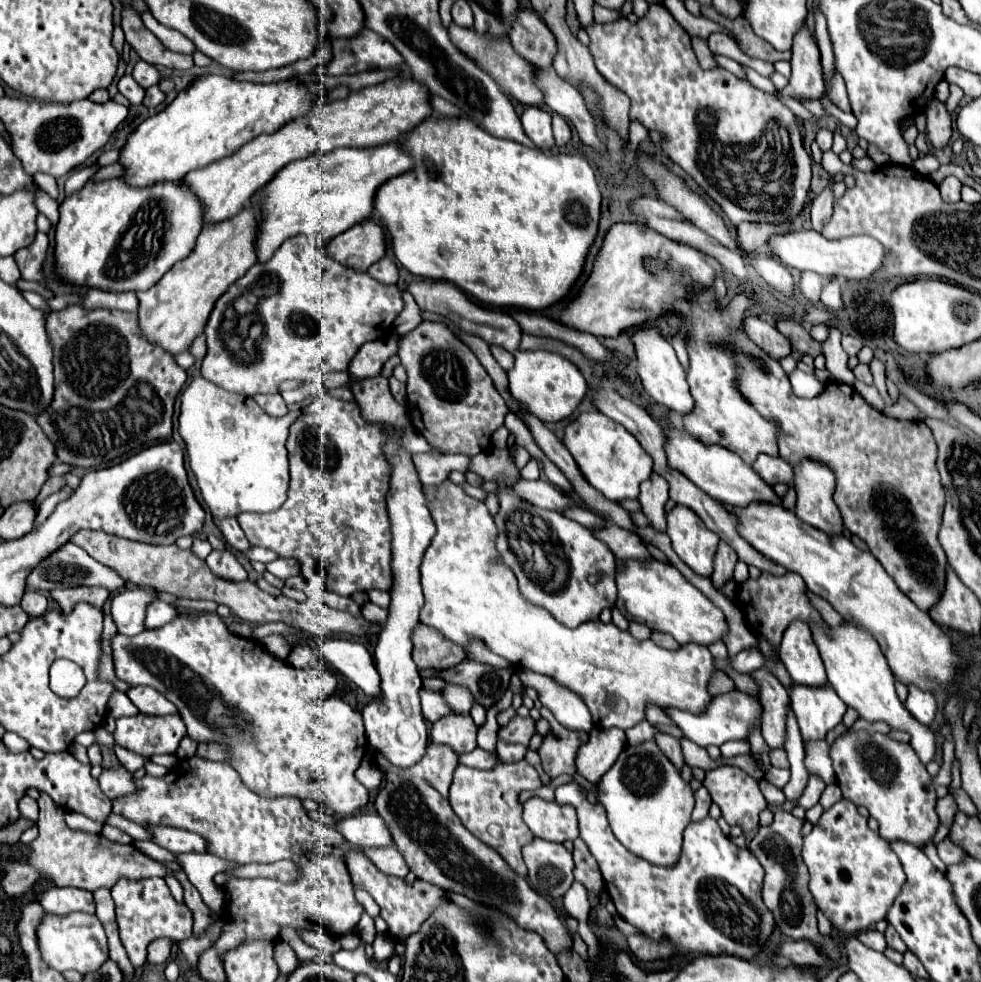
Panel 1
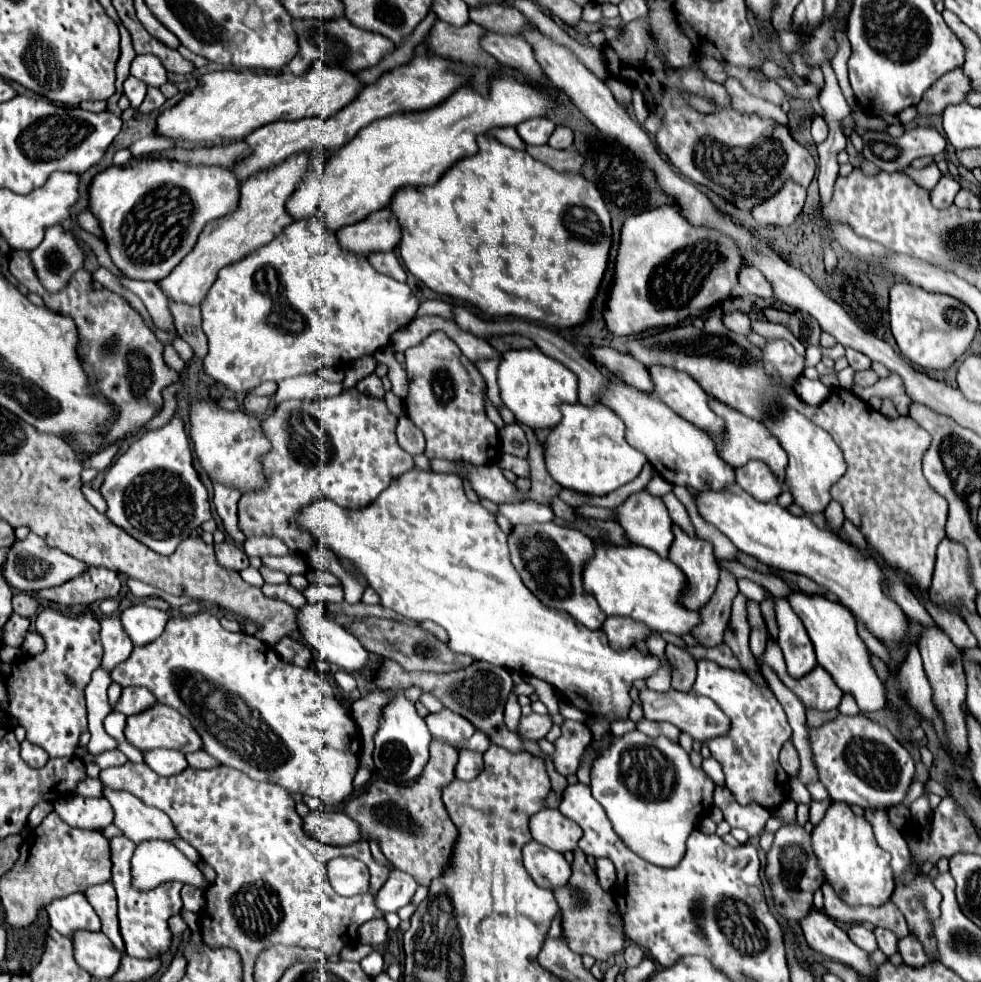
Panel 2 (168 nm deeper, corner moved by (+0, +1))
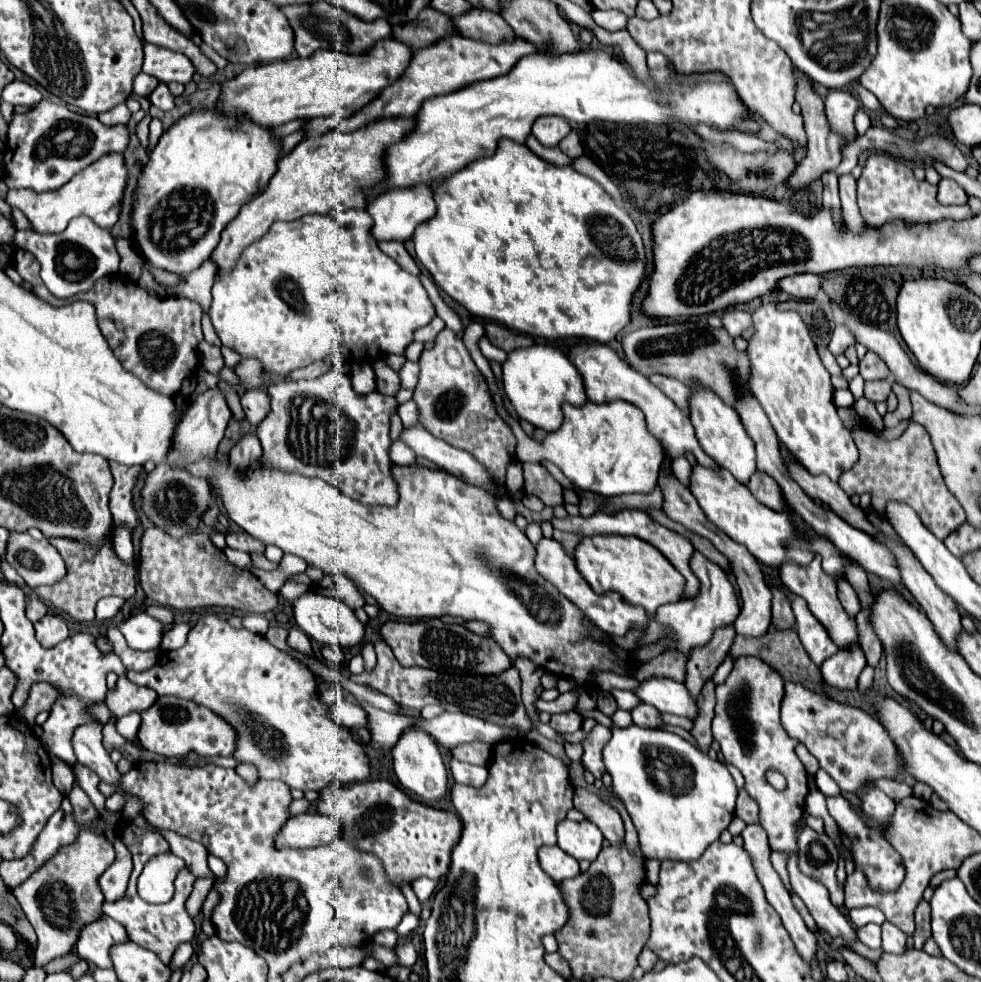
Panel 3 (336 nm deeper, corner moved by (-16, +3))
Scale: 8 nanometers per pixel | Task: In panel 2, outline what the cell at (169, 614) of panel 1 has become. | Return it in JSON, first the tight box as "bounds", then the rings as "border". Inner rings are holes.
{"bounds":[120,604,166,646],"border":[[[136,604],[126,608],[120,614],[120,620],[132,642],[136,646],[142,646],[156,640],[162,634],[166,626],[166,612],[146,604]]]}

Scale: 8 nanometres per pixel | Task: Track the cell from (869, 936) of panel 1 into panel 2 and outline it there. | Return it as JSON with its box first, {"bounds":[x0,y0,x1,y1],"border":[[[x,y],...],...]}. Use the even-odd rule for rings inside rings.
{"bounds":[848,924,878,952],"border":[[[852,924],[850,930],[848,930],[848,936],[850,936],[850,940],[852,940],[856,946],[860,946],[860,948],[866,950],[866,952],[878,950],[878,942],[876,942],[874,932],[868,930],[868,928],[864,928],[862,924]]]}

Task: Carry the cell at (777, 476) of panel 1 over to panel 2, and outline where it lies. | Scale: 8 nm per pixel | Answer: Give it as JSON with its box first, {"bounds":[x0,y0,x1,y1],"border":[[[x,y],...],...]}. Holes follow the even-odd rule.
{"bounds":[736,460,782,502],"border":[[[752,460],[748,466],[736,468],[736,484],[762,502],[776,500],[776,496],[782,492],[778,476],[768,466],[764,466],[762,460]]]}

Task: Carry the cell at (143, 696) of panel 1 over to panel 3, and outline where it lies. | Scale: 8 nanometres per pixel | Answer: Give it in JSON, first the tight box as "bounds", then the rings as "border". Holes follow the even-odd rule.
{"bounds":[104,676,158,716],"border":[[[120,676],[116,686],[106,692],[104,704],[114,716],[124,716],[128,712],[144,712],[148,706],[156,702],[158,694],[150,688],[142,688],[132,684],[126,676]]]}

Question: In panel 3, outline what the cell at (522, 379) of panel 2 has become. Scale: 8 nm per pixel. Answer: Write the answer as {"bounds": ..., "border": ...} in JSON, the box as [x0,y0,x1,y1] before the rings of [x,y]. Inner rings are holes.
{"bounds":[502,344,588,432],"border":[[[534,344],[530,348],[520,348],[516,352],[510,352],[502,364],[502,382],[504,382],[504,392],[510,404],[514,406],[518,418],[546,432],[554,432],[556,428],[560,428],[562,402],[580,406],[588,400],[584,396],[584,384],[580,380],[580,374],[576,372],[576,368],[572,368],[568,356],[562,354],[558,348],[546,344]]]}

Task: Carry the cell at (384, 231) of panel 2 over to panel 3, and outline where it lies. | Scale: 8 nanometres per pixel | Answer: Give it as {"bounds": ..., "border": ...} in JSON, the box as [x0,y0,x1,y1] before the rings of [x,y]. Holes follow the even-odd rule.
{"bounds":[366,184,436,240],"border":[[[416,184],[416,188],[392,188],[380,196],[376,196],[366,212],[372,216],[374,226],[372,226],[372,236],[380,240],[408,240],[416,226],[420,222],[430,220],[436,214],[436,202],[434,202],[434,184]]]}

